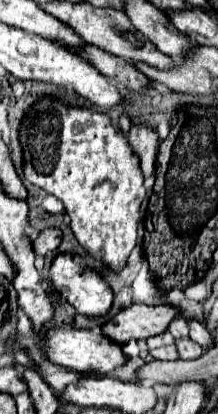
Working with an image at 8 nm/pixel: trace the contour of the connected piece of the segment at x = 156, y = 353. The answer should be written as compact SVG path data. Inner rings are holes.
M162 346L162 348L156 348L156 350L150 350L150 354L156 358L156 360L178 360L178 350L176 346Z

